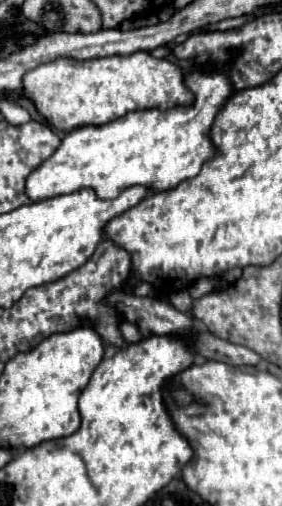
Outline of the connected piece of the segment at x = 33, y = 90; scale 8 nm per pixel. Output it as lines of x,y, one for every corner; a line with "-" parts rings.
131,53
131,55
115,55
115,57
101,57
91,61
71,61
71,59
59,59
49,61
47,65
39,65
39,69
31,69
31,73
25,73
23,77
23,93
27,93
25,99
29,99
37,113
47,119
57,131
73,131
83,125
105,125
109,121
115,121
129,111
139,109
169,109
175,105
189,105
193,101
193,93
183,83
183,71
165,61
155,59
149,53

